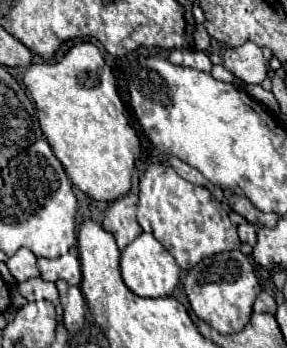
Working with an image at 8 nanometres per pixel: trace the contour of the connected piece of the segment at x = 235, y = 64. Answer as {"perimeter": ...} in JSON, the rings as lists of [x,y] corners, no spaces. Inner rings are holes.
{"perimeter":[[[251,41],[227,49],[223,55],[223,65],[247,85],[259,85],[267,77],[265,57],[261,49]]]}

